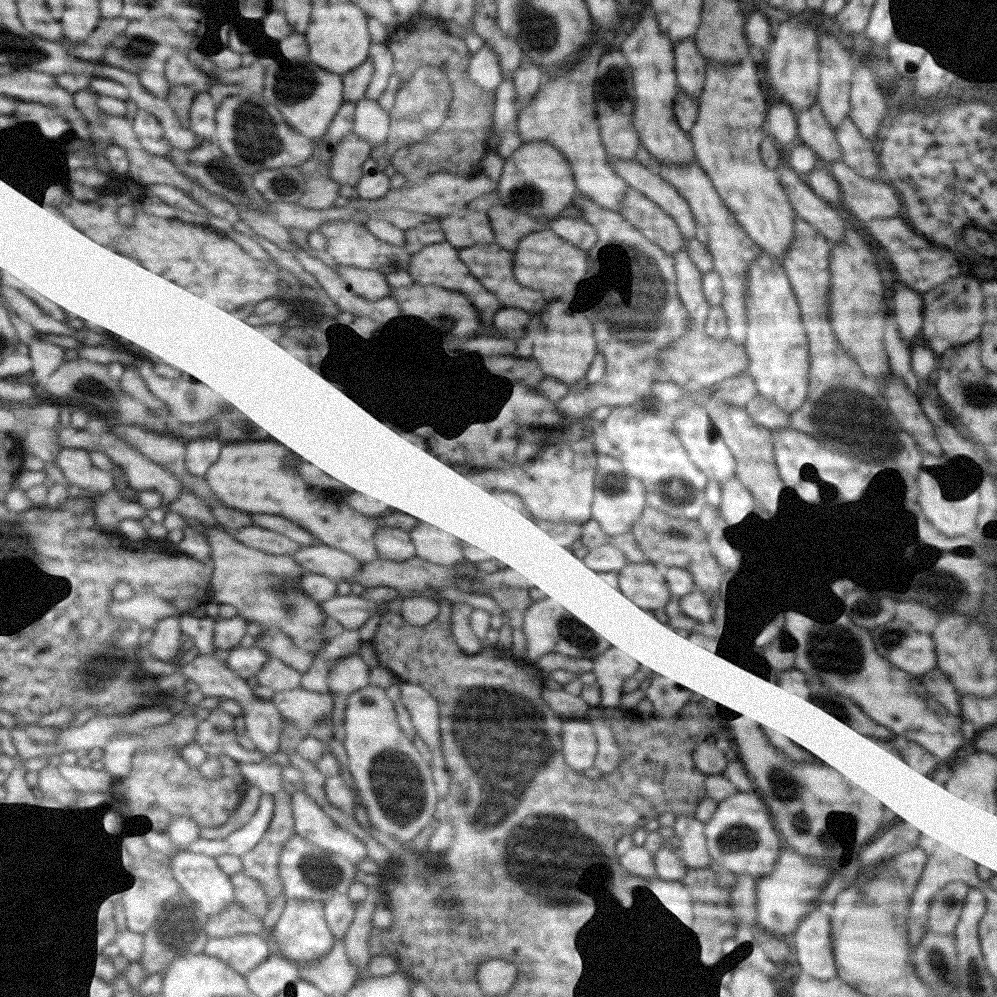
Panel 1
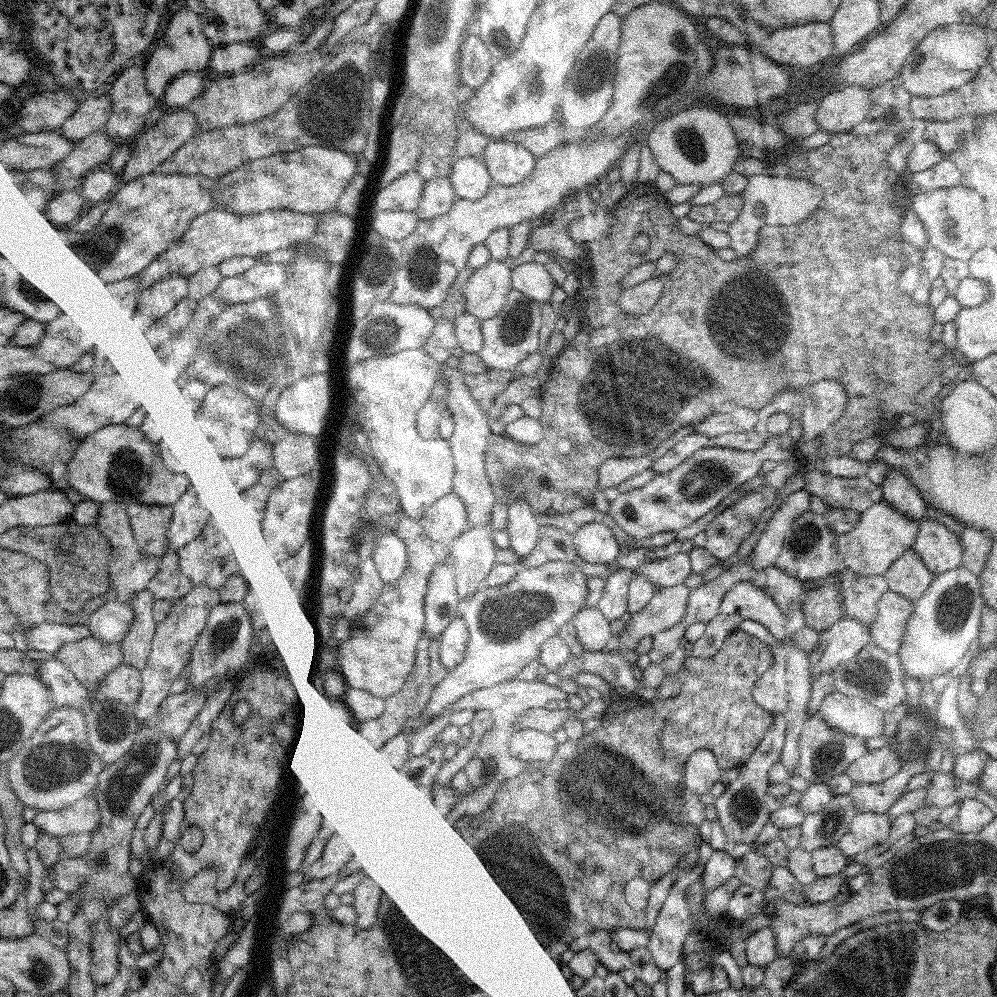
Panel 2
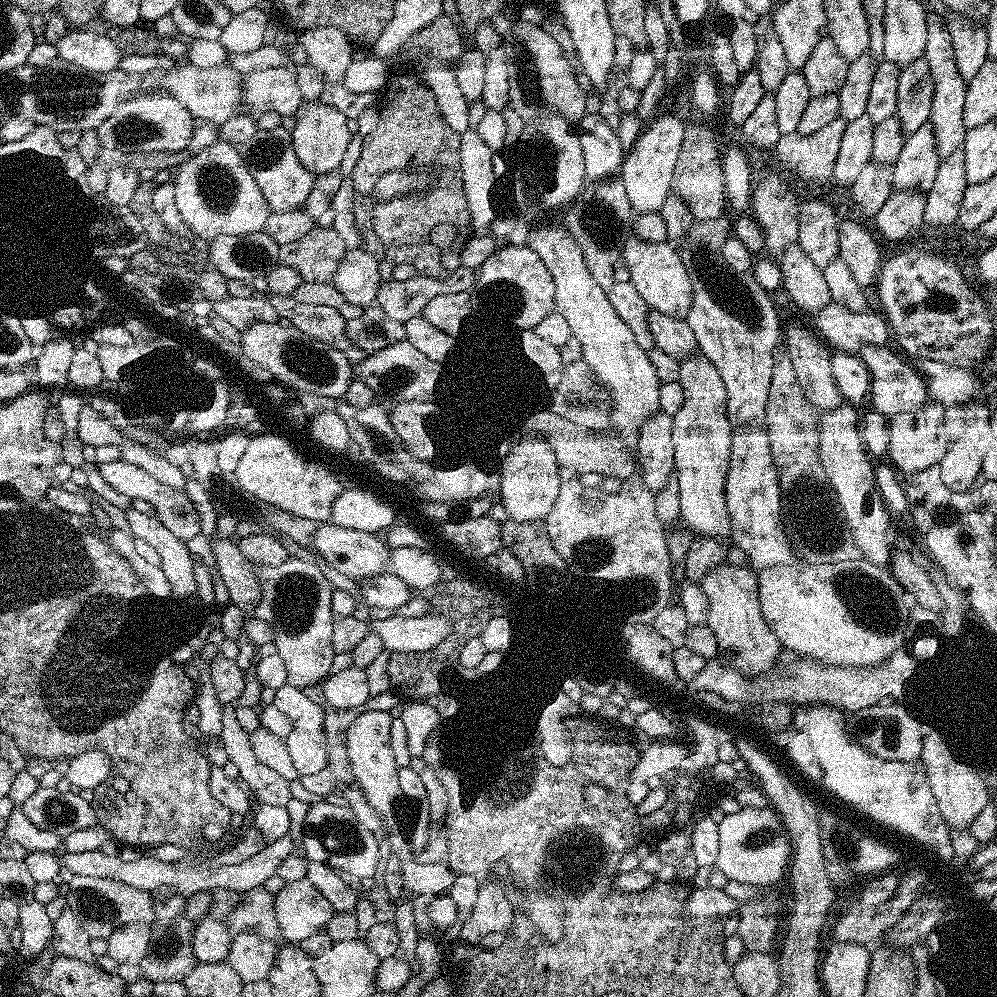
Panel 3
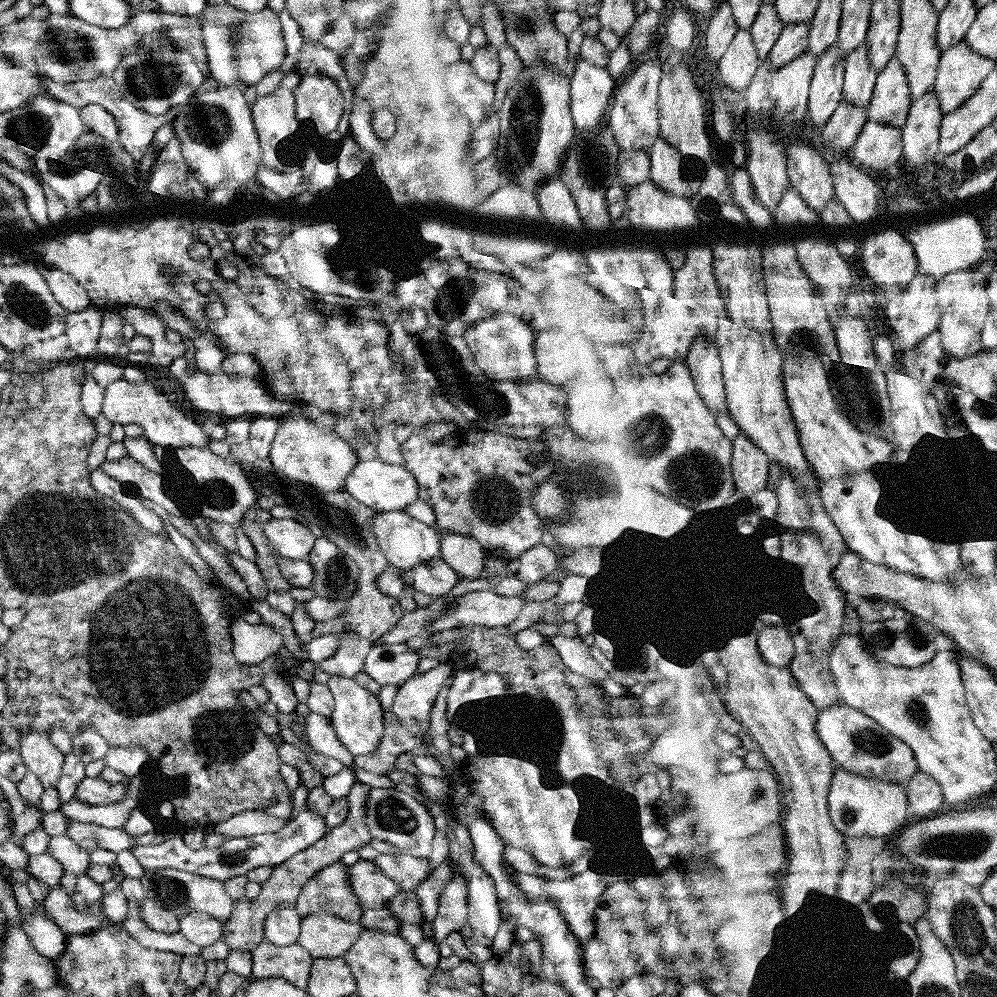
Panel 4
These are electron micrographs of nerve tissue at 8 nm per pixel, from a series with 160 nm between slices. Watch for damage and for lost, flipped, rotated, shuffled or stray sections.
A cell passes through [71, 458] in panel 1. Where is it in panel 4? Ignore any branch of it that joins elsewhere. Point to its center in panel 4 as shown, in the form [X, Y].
[216, 486]

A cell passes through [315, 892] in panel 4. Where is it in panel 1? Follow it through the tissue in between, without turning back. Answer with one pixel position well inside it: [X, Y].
[249, 894]

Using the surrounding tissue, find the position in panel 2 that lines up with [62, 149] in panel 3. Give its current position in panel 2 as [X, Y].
[12, 933]

